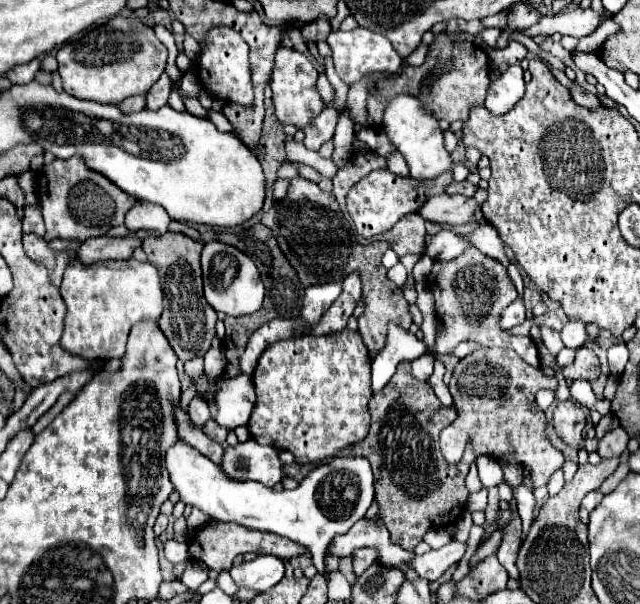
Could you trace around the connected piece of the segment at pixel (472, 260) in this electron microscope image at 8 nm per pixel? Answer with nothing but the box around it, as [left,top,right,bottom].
[427,251,539,365]

